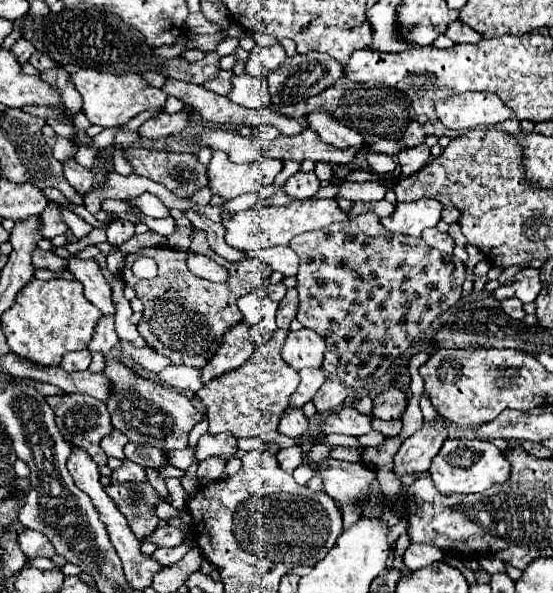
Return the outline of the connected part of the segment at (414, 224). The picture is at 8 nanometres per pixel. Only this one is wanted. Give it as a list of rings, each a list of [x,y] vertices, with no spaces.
[[[429,197],[417,199],[415,203],[395,203],[395,213],[387,219],[381,219],[381,223],[391,233],[405,233],[417,237],[423,229],[435,227],[439,223],[441,209],[441,203]]]

